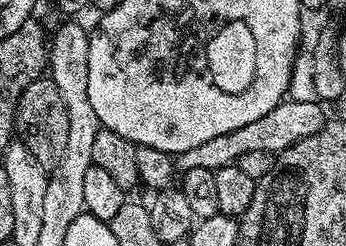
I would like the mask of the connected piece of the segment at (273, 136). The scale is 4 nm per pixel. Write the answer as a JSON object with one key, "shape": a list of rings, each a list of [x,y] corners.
{"shape":[[[284,99],[269,114],[257,118],[257,122],[249,122],[249,126],[241,126],[241,130],[229,130],[229,134],[221,134],[209,142],[201,142],[201,146],[193,146],[193,150],[178,153],[177,164],[183,172],[198,168],[216,169],[226,164],[242,161],[242,156],[251,156],[254,152],[271,152],[278,154],[289,146],[301,142],[301,138],[309,138],[309,134],[317,134],[325,123],[324,105],[316,101],[297,102]]]}

